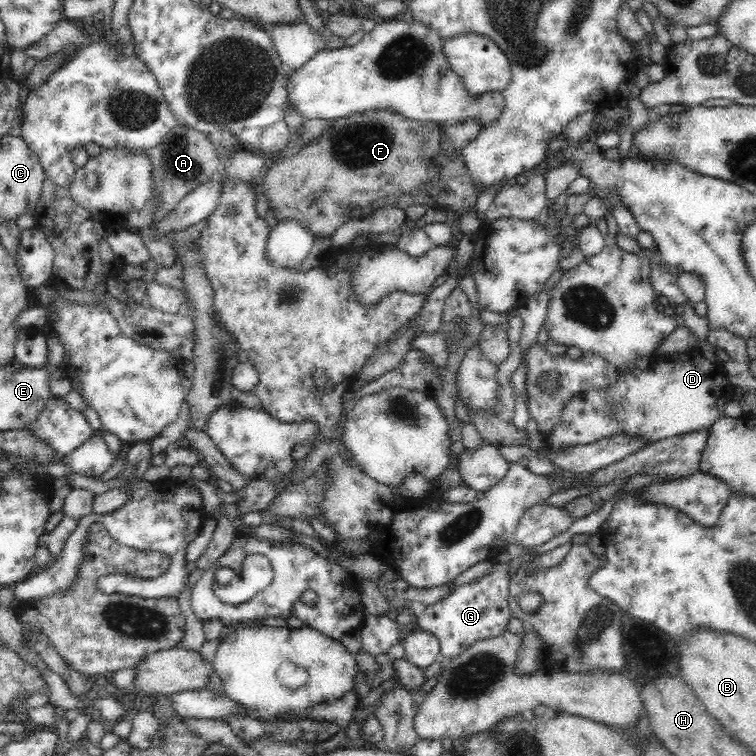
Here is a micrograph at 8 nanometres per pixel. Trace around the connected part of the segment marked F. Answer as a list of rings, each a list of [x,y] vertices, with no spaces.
[[[362,112],[342,119],[334,119],[332,127],[328,127],[322,136],[313,140],[307,147],[298,154],[285,159],[273,159],[270,161],[267,172],[264,174],[262,184],[257,186],[258,195],[262,194],[268,202],[269,209],[272,209],[274,217],[280,222],[284,220],[296,220],[302,227],[308,229],[314,237],[330,237],[331,234],[348,220],[365,220],[381,209],[402,208],[407,209],[412,205],[426,205],[429,208],[447,207],[448,209],[474,208],[478,198],[478,189],[472,183],[472,177],[466,171],[466,165],[461,157],[450,159],[449,151],[446,149],[444,137],[439,125],[436,123],[418,123],[414,120],[407,120],[394,112]]]

